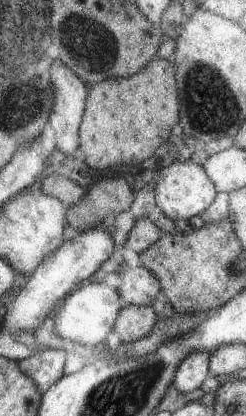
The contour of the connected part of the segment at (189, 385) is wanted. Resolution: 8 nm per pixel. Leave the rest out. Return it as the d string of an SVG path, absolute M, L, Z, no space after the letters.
M194 351L178 365L172 385L180 395L190 395L192 391L201 388L202 383L209 377L209 360L209 353Z

